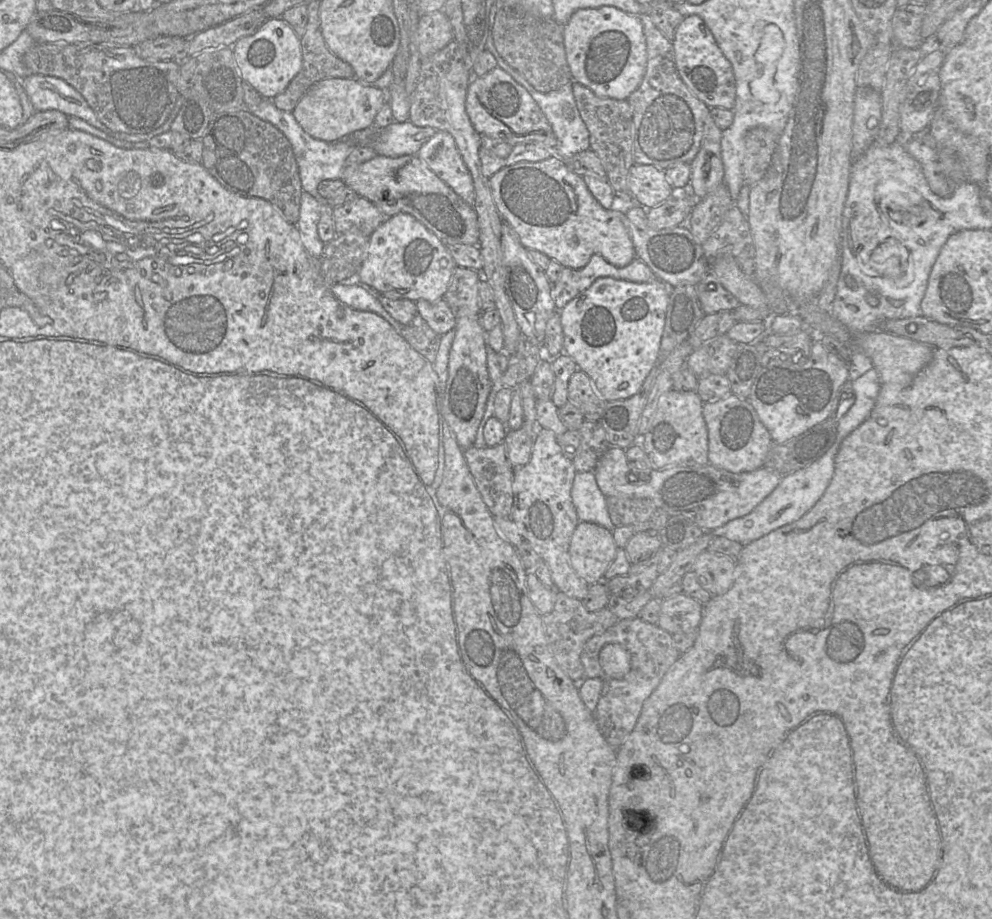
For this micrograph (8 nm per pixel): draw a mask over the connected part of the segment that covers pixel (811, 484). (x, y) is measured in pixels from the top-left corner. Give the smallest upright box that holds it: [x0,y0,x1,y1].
[711,445,839,546]

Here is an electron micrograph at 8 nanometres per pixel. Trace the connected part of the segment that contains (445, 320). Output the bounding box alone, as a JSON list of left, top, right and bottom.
[416,299,457,335]

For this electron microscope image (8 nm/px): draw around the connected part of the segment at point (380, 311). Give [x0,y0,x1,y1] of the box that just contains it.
[330,283,393,322]

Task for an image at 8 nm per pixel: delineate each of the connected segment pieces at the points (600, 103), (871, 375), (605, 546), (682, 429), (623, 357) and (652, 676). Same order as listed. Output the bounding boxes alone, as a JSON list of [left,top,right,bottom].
[[573,83,635,199],[837,369,881,441],[570,522,619,585],[633,389,708,469],[559,277,671,400],[581,616,681,749]]

